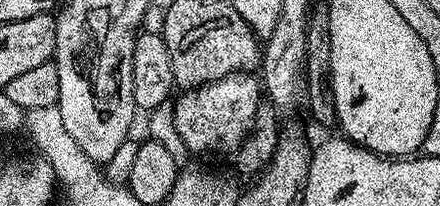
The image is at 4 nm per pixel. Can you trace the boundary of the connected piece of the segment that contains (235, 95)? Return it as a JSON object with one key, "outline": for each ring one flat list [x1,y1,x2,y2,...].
{"outline":[[251,73,226,75,210,84,181,91,173,101,173,121,187,151,237,151,250,132,255,112,262,103,261,81]]}

